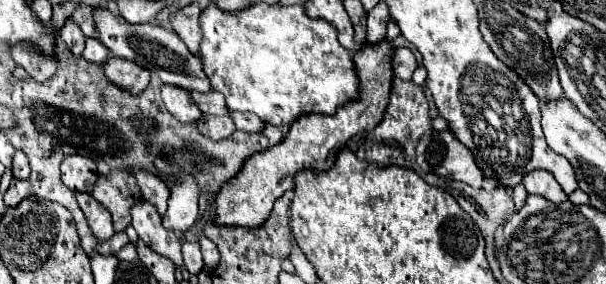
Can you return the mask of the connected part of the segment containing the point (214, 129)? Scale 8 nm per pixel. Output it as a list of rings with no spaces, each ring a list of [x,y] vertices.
[[[203,115],[201,121],[197,121],[201,133],[205,137],[211,137],[215,141],[229,137],[235,131],[235,123],[231,117],[215,117],[215,115]]]

